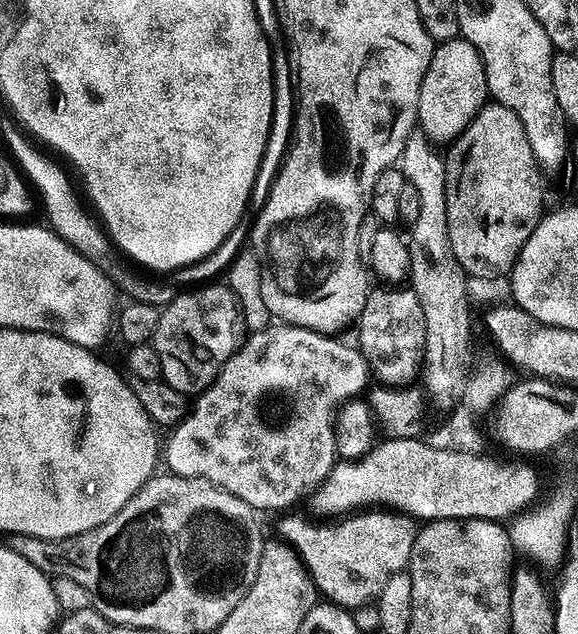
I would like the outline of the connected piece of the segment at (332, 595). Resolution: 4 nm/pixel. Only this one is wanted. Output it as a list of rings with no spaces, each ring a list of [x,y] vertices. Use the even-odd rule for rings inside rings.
[[[286,514],[282,521],[278,524],[278,532],[287,540],[288,543],[294,544],[294,548],[298,551],[297,559],[306,571],[309,573],[311,580],[314,583],[315,589],[319,593],[322,592],[327,601],[331,604],[337,604],[340,608],[345,608],[347,610],[357,610],[359,608],[365,608],[371,602],[377,601],[380,590],[384,590],[384,585],[387,584],[388,578],[392,578],[394,572],[403,571],[404,565],[408,560],[408,532],[406,536],[406,528],[398,520],[346,520],[350,518],[342,518],[339,524],[334,524],[331,528],[317,528],[310,520],[305,520],[302,516],[290,516],[294,514]]]

